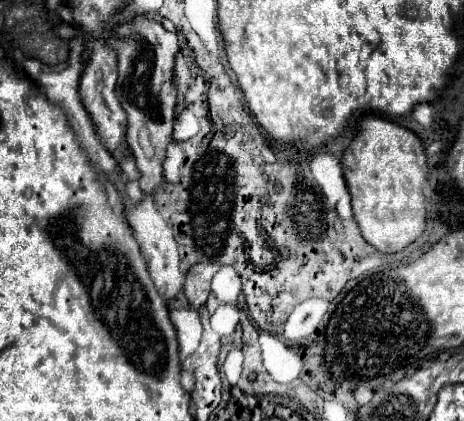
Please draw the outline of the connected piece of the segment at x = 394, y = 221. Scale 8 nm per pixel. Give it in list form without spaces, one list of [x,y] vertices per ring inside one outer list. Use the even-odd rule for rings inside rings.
[[[366,116],[360,132],[342,158],[342,172],[352,196],[352,208],[362,236],[382,254],[394,254],[412,244],[426,228],[426,196],[422,192],[428,180],[424,146],[410,130],[380,118]]]

